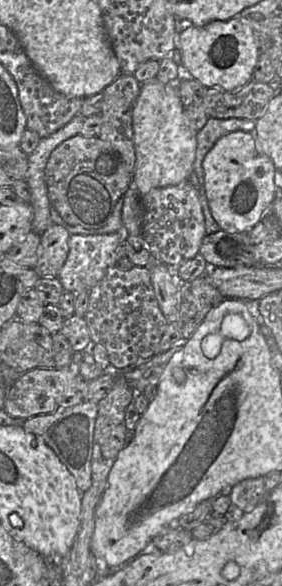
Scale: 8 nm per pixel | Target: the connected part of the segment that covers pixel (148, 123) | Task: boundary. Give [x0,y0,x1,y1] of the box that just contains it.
[132,78,198,195]

